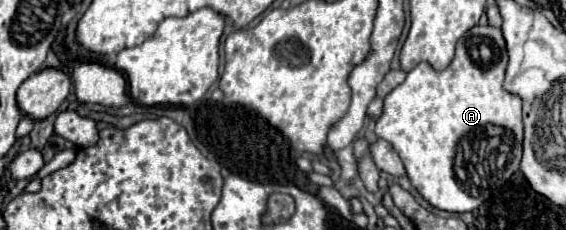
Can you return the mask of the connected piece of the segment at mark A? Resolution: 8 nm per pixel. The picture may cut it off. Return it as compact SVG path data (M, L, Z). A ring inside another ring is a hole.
M475 25L459 39L455 57L447 69L435 71L429 63L419 63L407 73L407 79L385 97L383 115L375 125L375 133L393 145L415 189L437 209L451 213L475 211L497 189L501 189L501 185L505 185L515 171L519 171L523 143L523 101L503 89L505 67L507 49L501 29L491 25Z

